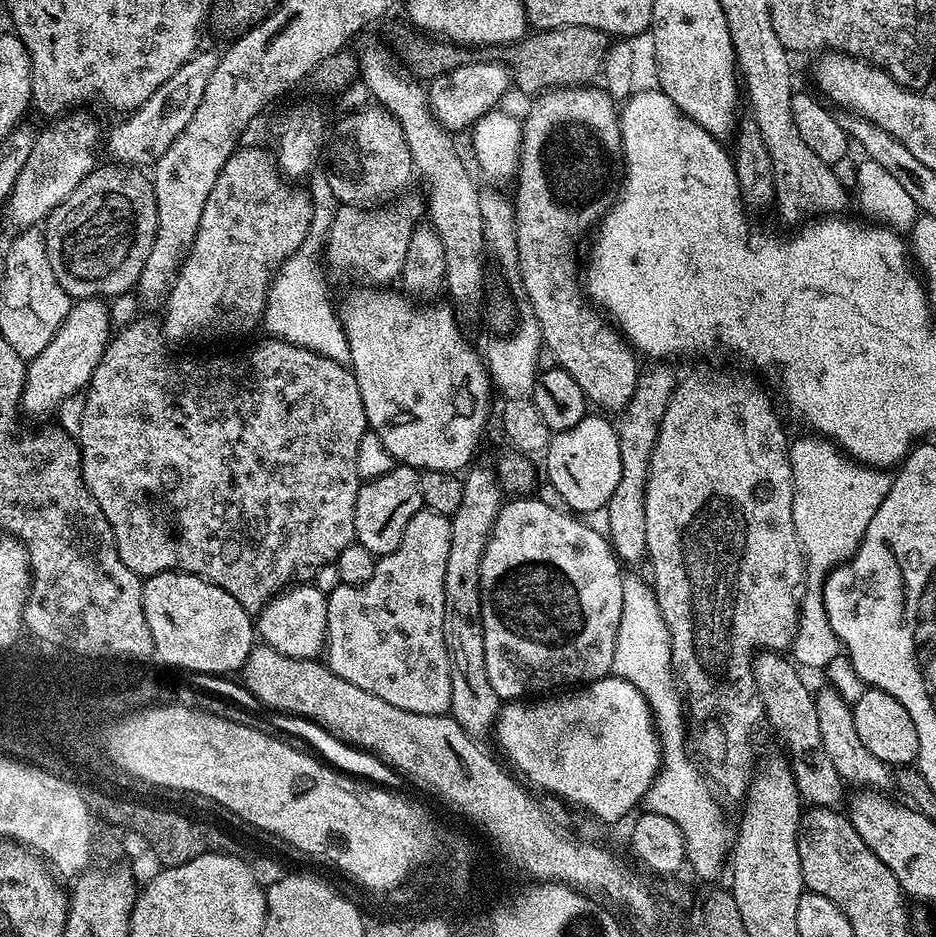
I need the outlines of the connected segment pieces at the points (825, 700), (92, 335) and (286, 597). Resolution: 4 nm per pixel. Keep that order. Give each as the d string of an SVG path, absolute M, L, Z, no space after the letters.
M828 686L825 692L817 691L816 710L818 716L818 734L822 738L822 746L826 746L826 754L830 762L834 762L834 770L838 770L841 781L845 785L853 784L856 790L888 790L894 784L890 775L889 765L883 764L866 746L862 743L862 738L858 738L858 730L854 730L854 718L852 709L847 701Z
M100 298L77 299L52 341L36 357L27 361L24 393L20 395L20 406L24 414L48 416L67 396L87 389L110 339L108 308L104 304L107 303Z
M300 582L276 593L255 617L257 637L267 647L278 650L278 654L286 654L286 658L315 660L323 653L324 637L328 634L328 606L325 593L320 593L314 585L312 582Z

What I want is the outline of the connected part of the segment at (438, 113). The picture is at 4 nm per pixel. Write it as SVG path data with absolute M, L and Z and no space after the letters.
M482 60L478 64L466 62L436 77L427 85L426 91L434 119L449 133L457 134L456 132L463 128L464 131L471 129L476 121L482 119L487 112L493 111L499 105L496 103L507 94L508 88L512 87L512 76L503 63L494 64Z

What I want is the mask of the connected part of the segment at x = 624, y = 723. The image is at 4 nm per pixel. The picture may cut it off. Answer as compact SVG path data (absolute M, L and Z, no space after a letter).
M614 674L579 690L568 690L531 702L505 703L496 717L495 732L496 740L504 751L503 759L517 773L520 771L519 775L529 785L532 783L544 792L553 792L566 803L608 824L622 819L635 804L639 805L643 801L662 763L662 745L659 735L654 731L652 712L648 709L646 698L630 681Z

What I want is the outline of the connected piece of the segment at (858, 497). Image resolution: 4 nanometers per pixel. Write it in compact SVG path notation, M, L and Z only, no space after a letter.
M809 436L806 440L793 439L790 444L788 457L792 463L792 514L794 530L800 539L801 549L806 557L806 591L802 596L802 607L798 612L796 636L792 639L791 655L796 655L795 663L801 669L827 669L834 658L841 655L842 645L834 630L828 624L824 609L824 594L822 585L833 570L847 565L855 556L862 538L866 534L866 526L870 526L870 518L874 518L878 506L882 506L882 498L892 485L892 476L887 471L873 468L867 464L857 464L841 452L831 440Z

